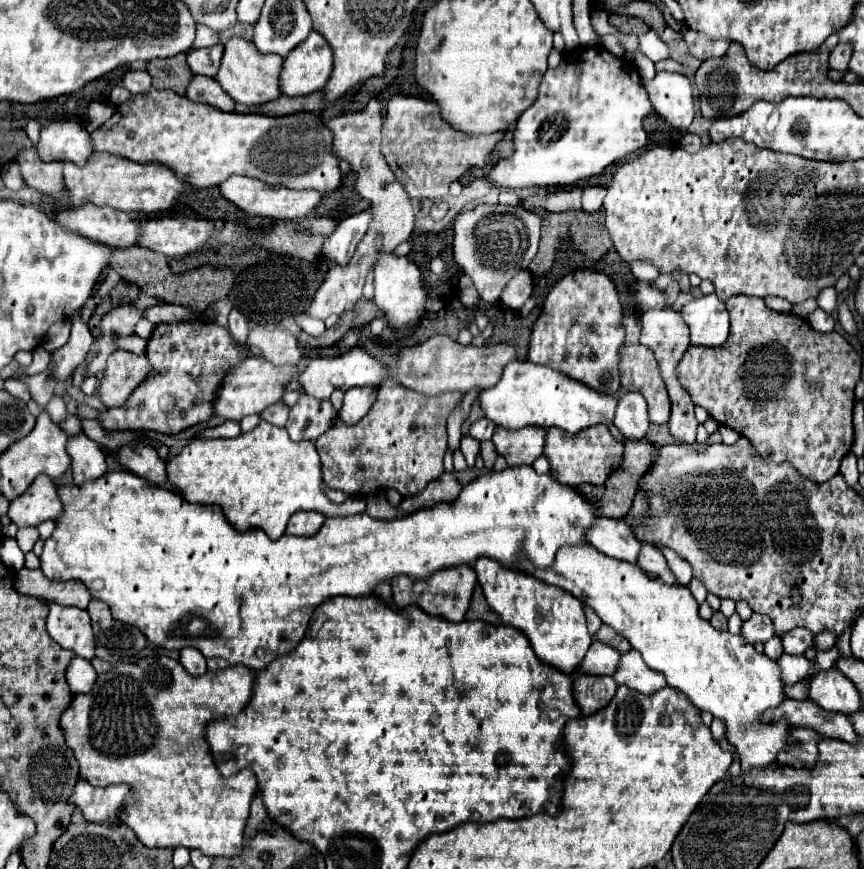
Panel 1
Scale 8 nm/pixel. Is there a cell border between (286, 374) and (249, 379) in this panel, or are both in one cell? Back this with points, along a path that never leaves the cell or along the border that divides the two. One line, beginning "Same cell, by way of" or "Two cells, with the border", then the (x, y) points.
Same cell, by way of (267, 376)

